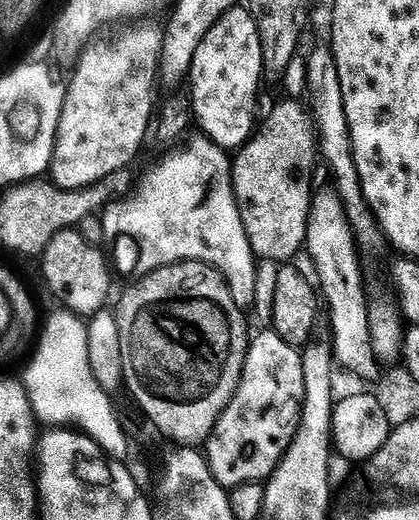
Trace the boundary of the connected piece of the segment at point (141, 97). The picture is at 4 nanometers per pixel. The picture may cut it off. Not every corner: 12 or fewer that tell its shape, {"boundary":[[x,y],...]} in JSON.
{"boundary":[[158,34],[81,55],[49,173],[94,186],[137,156]]}

